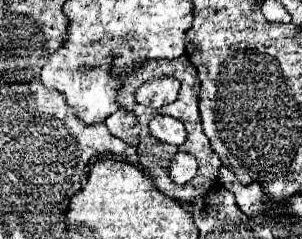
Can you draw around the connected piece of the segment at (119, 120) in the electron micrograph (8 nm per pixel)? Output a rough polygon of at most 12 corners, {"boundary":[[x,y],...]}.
{"boundary":[[121,108],[105,124],[129,146],[139,142],[139,126]]}

